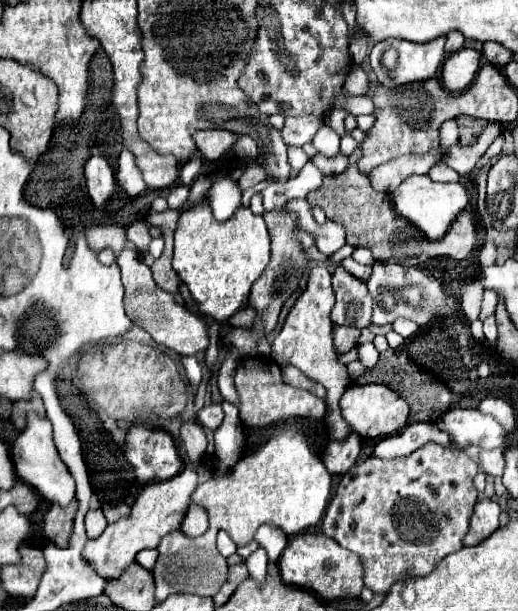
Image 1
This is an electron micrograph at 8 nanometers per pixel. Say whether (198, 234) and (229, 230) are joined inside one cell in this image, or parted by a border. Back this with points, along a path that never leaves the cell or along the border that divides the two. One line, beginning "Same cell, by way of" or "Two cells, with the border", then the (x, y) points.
Same cell, by way of (214, 234)

